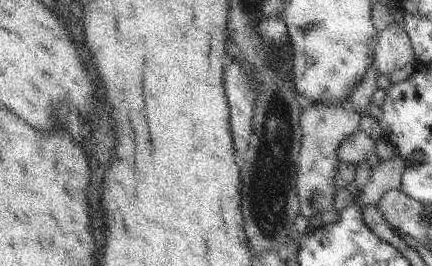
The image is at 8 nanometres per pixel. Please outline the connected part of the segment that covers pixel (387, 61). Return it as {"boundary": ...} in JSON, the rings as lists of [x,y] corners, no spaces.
{"boundary":[[[390,23],[378,35],[374,49],[374,67],[377,74],[389,75],[398,72],[406,65],[416,64],[416,51],[405,27]]]}

